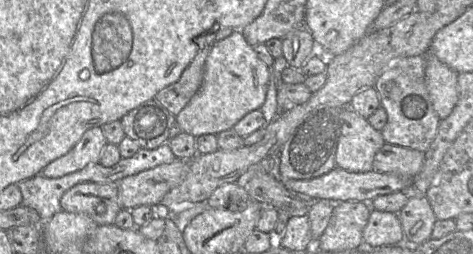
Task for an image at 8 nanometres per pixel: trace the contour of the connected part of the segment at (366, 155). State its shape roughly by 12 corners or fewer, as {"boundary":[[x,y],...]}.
{"boundary":[[350,107],[339,118],[336,167],[373,170],[385,144],[380,131]]}

